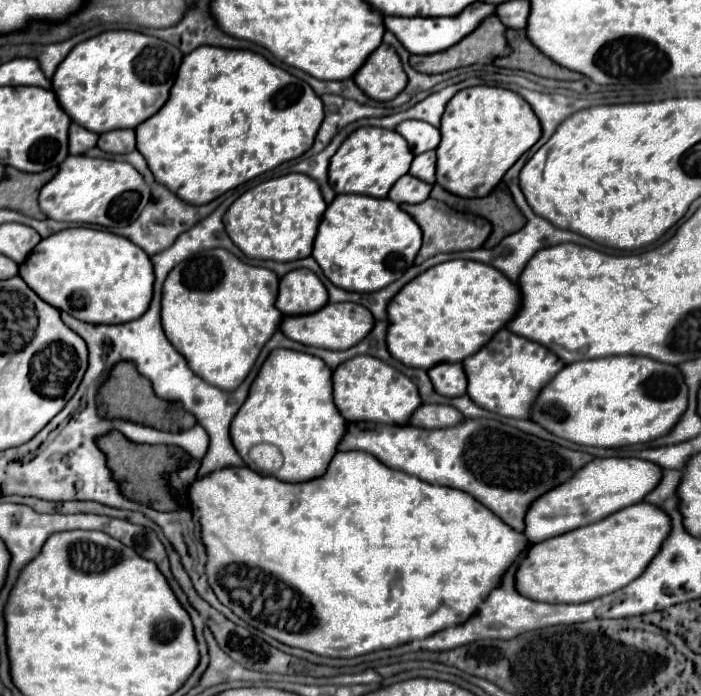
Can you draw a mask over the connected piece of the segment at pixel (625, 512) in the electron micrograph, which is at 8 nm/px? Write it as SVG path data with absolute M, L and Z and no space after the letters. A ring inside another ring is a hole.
M646 501L612 513L606 521L534 543L516 573L516 587L528 599L544 603L584 603L610 595L644 573L670 535L670 517Z

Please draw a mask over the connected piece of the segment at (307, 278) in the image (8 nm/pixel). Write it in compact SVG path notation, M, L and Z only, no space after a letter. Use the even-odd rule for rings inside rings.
M294 269L280 279L276 307L286 317L310 315L328 303L328 293L322 281L310 269Z

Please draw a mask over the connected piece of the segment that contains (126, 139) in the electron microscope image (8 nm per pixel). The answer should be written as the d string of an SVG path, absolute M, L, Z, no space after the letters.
M118 129L118 131L108 131L102 133L98 139L98 147L106 153L130 153L134 147L134 131L132 129Z

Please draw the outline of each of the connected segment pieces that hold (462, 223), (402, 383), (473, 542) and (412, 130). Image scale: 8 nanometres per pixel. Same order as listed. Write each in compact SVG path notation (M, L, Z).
M428 199L420 205L400 205L422 229L424 233L424 243L422 249L416 257L416 263L424 263L426 259L438 255L438 253L450 253L450 251L466 251L466 249L478 249L482 247L482 243L488 239L488 235L492 233L492 225L486 219L472 219L470 215L458 213L454 209L450 209L446 203L436 201L436 199Z
M358 355L342 363L334 371L334 403L346 421L372 421L382 425L408 425L412 413L422 405L412 379L396 371L392 365L370 357Z
M338 451L330 461L326 475L306 483L284 483L276 477L264 477L248 467L230 467L192 483L188 491L190 501L200 509L202 539L206 545L208 583L214 589L220 603L234 611L248 625L270 635L272 639L322 657L350 659L380 649L394 649L396 645L424 639L438 631L462 625L464 621L474 617L474 613L478 613L480 605L492 593L492 589L500 587L506 569L528 545L524 533L516 533L512 527L504 525L500 517L496 517L488 507L480 505L472 495L450 487L424 483L404 471L396 471L382 465L376 457L364 451Z
M402 121L396 131L408 141L414 155L436 149L440 143L440 131L424 121Z

